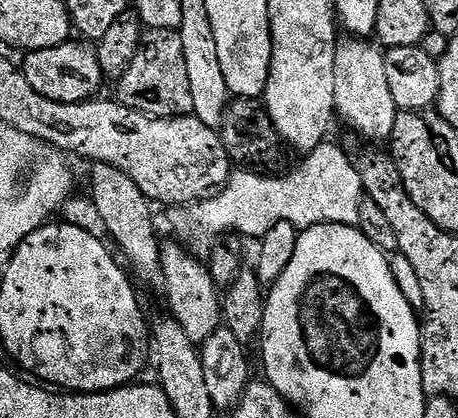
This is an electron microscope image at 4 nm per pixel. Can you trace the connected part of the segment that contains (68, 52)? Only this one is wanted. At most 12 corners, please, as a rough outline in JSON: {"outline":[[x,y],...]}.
{"outline":[[90,42],[22,56],[29,85],[49,101],[85,103],[105,74]]}

